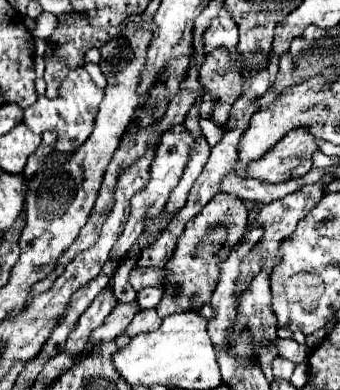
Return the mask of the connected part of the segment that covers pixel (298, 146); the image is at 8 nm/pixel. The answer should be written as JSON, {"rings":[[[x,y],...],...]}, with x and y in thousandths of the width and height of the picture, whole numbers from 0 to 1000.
{"rings":[[[903,326],[885,331],[862,331],[850,336],[809,377],[803,387],[791,387],[785,397],[774,397],[762,413],[744,413],[732,423],[732,449],[726,454],[750,454],[762,464],[785,464],[785,469],[826,469],[844,464],[856,454],[856,444],[868,438],[868,428],[879,423],[885,408],[921,408],[921,392],[938,387],[932,377],[932,351],[909,341]]]}

